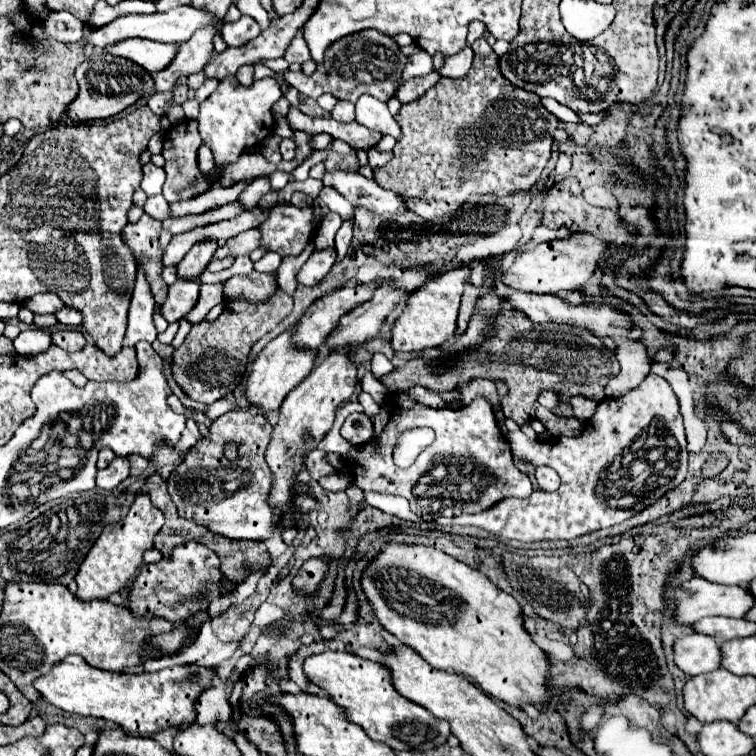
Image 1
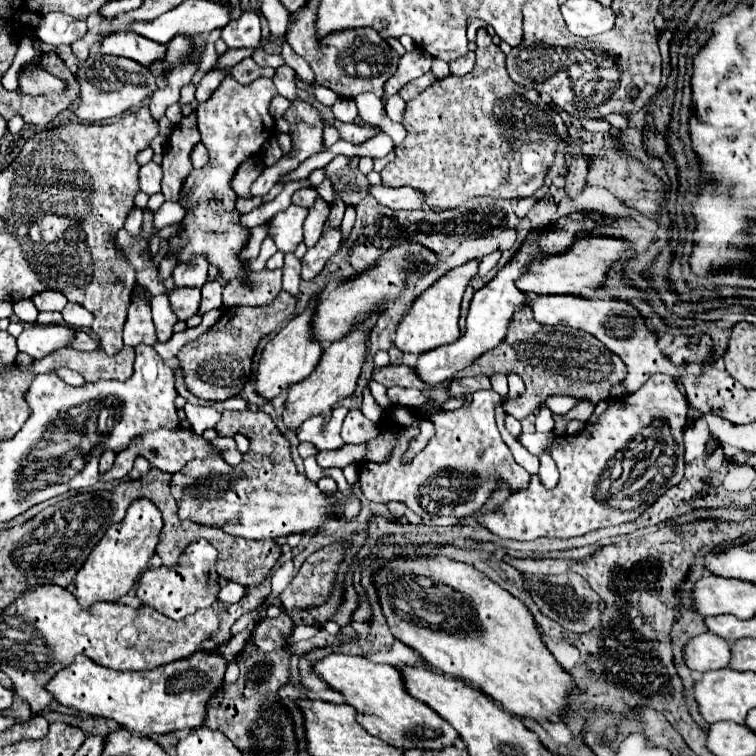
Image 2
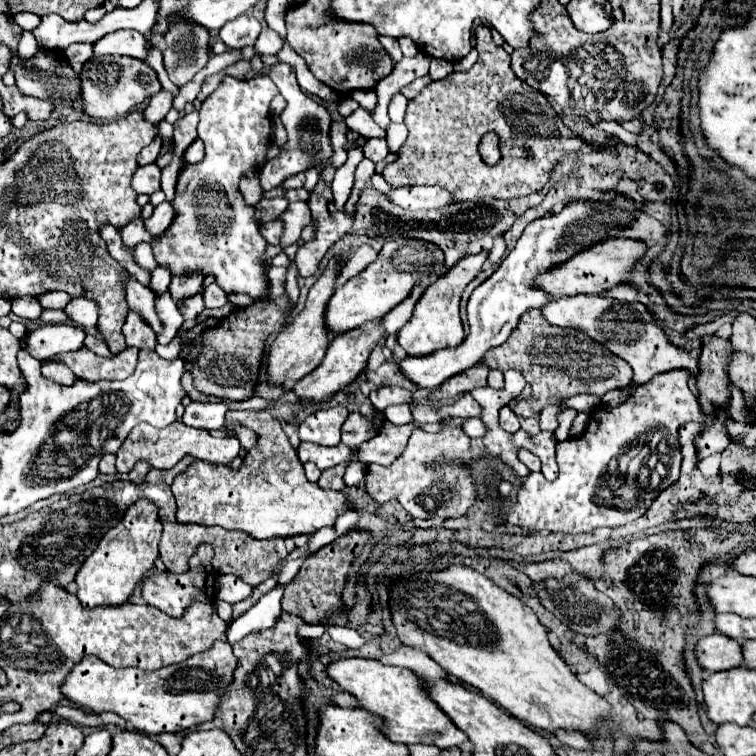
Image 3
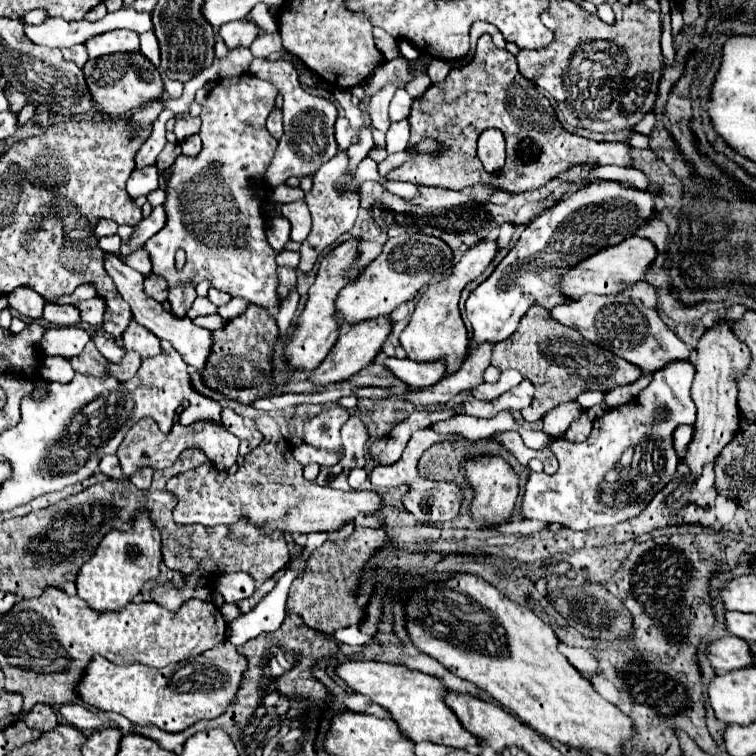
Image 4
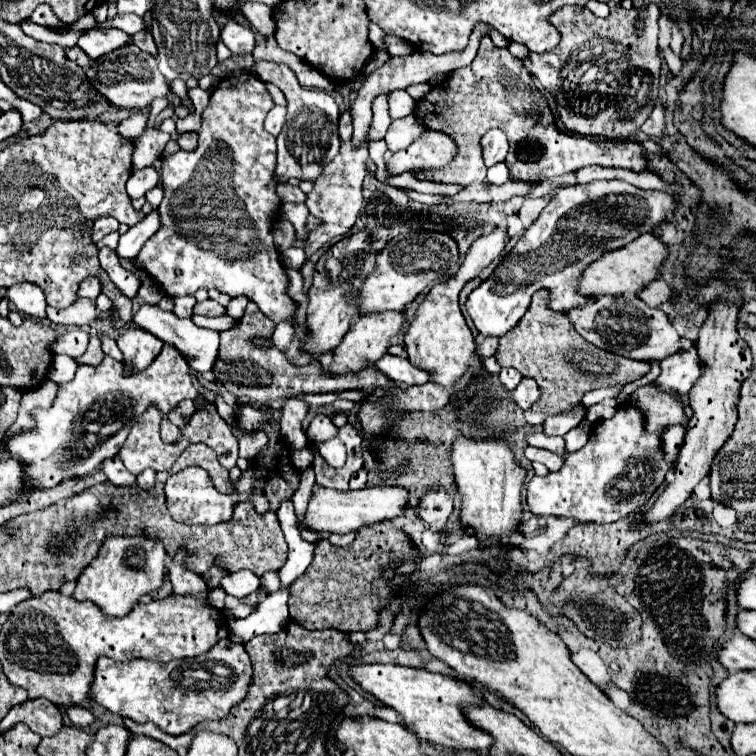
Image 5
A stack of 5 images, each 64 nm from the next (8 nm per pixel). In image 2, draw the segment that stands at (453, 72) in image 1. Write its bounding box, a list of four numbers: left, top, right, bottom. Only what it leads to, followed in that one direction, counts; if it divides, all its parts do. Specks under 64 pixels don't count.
[450,52,476,76]

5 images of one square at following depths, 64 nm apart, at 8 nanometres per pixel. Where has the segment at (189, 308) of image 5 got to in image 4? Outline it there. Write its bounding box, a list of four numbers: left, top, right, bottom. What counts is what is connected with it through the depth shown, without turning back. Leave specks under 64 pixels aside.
[168,288,196,316]

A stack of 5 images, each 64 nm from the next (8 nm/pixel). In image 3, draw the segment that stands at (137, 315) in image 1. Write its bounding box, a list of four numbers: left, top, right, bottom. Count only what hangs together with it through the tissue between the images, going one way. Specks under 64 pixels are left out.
[124,312,158,350]

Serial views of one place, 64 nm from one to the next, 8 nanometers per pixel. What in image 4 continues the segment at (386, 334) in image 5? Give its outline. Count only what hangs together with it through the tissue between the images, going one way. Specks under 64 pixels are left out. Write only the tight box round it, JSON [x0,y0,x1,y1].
[310,316,392,386]

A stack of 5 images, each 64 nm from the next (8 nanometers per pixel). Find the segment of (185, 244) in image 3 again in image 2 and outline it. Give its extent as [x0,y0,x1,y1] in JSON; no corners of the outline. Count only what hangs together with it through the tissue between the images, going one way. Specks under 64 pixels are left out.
[166,76,278,286]

